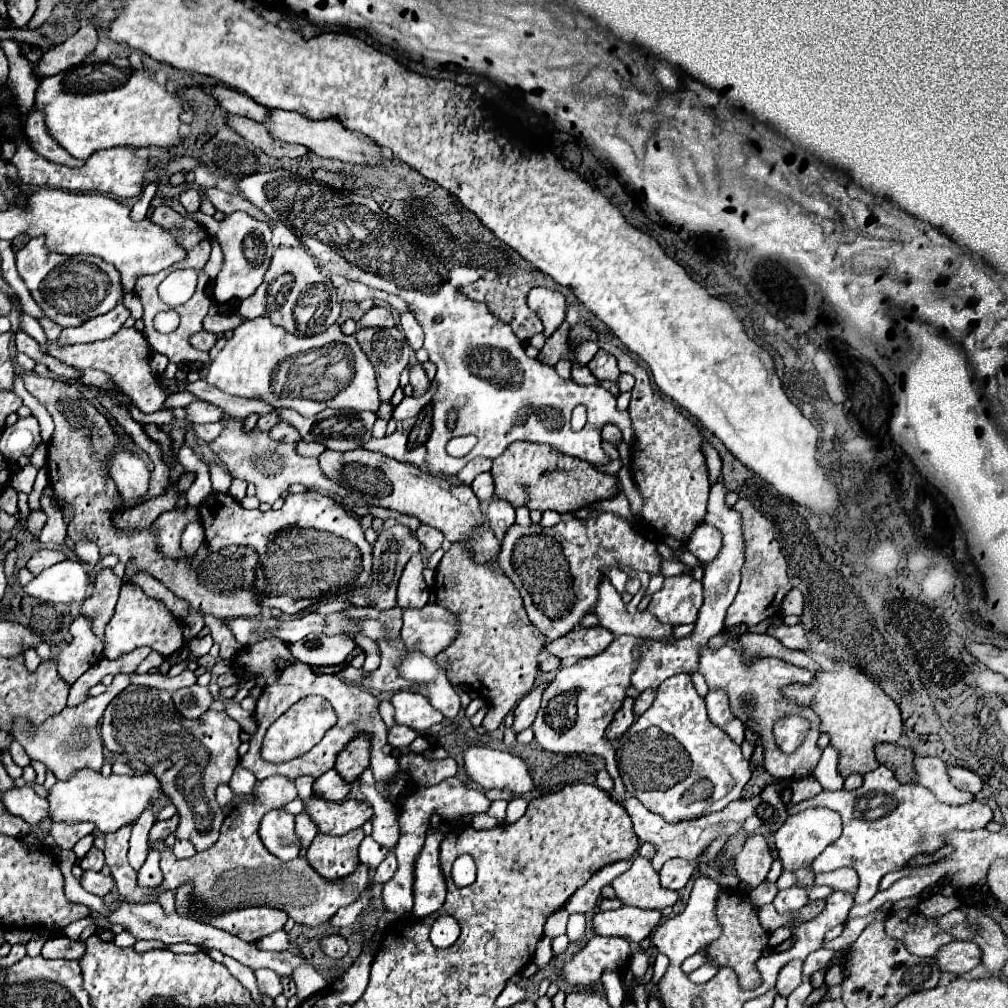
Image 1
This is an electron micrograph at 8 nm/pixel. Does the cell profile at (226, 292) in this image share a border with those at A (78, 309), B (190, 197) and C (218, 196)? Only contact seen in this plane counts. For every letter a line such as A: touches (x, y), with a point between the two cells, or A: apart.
A: apart
B: touches (185, 208)
C: touches (249, 215)

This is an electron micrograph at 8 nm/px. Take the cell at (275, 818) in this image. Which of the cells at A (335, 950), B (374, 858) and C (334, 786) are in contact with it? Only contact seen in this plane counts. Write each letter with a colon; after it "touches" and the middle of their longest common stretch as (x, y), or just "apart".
A: apart
B: apart
C: apart

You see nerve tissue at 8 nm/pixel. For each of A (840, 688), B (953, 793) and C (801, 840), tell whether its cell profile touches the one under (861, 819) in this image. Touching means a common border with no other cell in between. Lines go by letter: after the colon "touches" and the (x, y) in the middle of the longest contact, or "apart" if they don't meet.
A: touches (871, 770)
B: touches (937, 798)
C: touches (830, 810)

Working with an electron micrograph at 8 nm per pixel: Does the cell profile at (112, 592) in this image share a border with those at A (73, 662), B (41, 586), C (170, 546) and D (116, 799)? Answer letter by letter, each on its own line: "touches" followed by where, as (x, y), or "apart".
A: touches (91, 628)
B: touches (93, 592)
C: apart
D: apart

